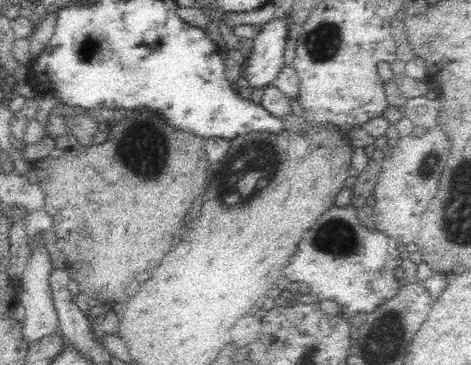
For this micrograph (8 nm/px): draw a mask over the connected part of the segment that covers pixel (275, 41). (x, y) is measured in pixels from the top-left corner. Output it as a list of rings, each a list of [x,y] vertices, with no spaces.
[[[288,16],[270,19],[261,24],[261,30],[253,38],[244,63],[243,78],[254,88],[272,85],[285,65],[284,50],[288,38]]]

